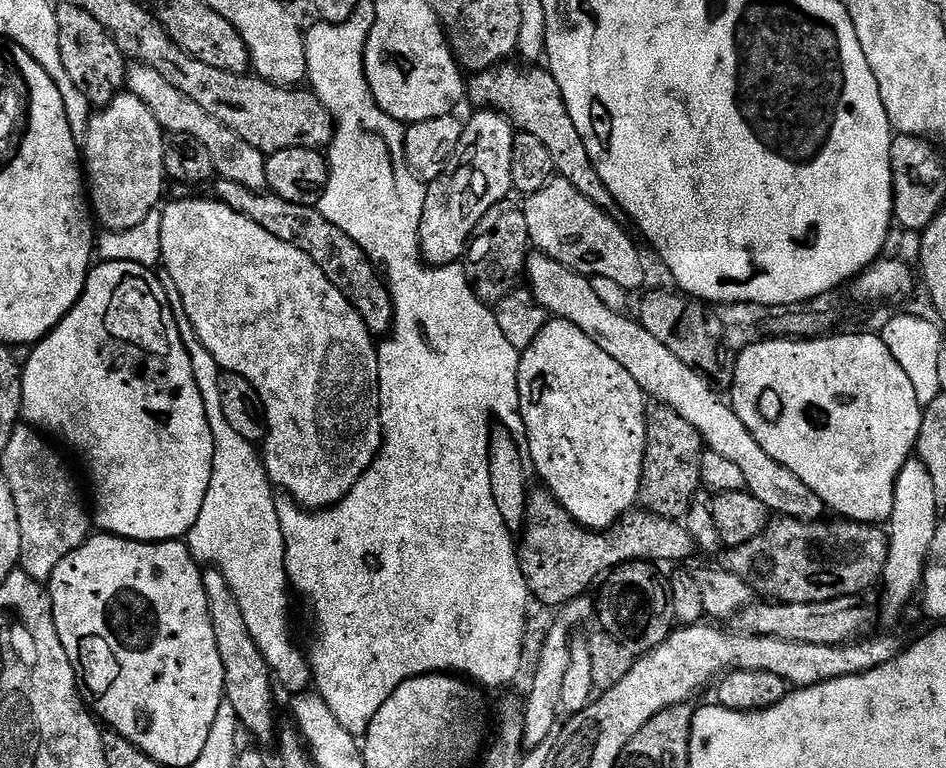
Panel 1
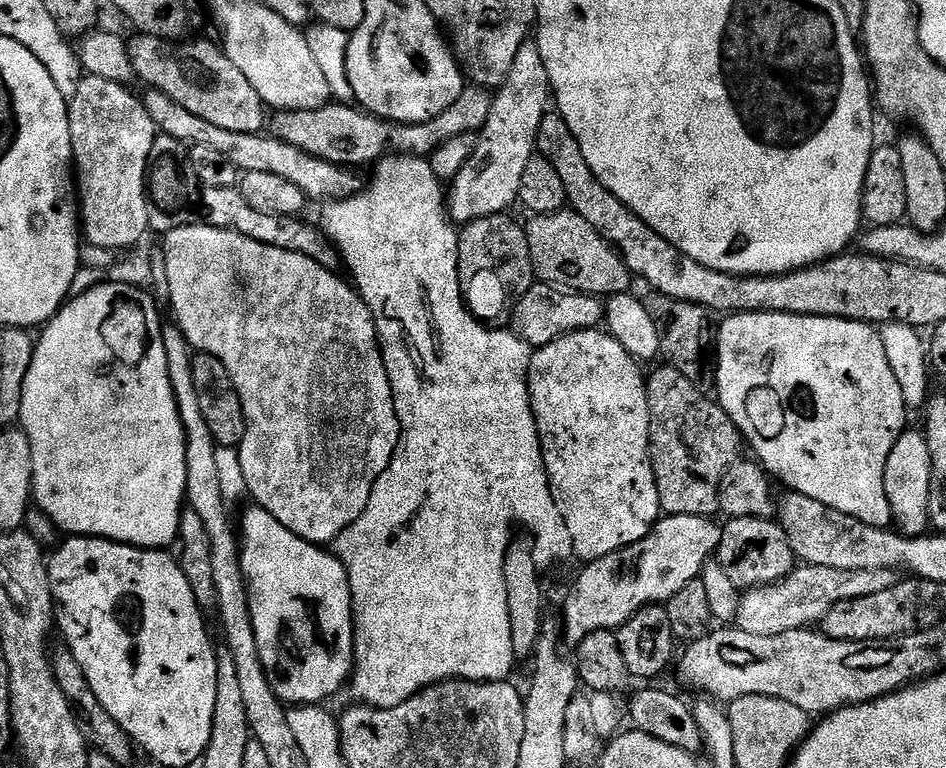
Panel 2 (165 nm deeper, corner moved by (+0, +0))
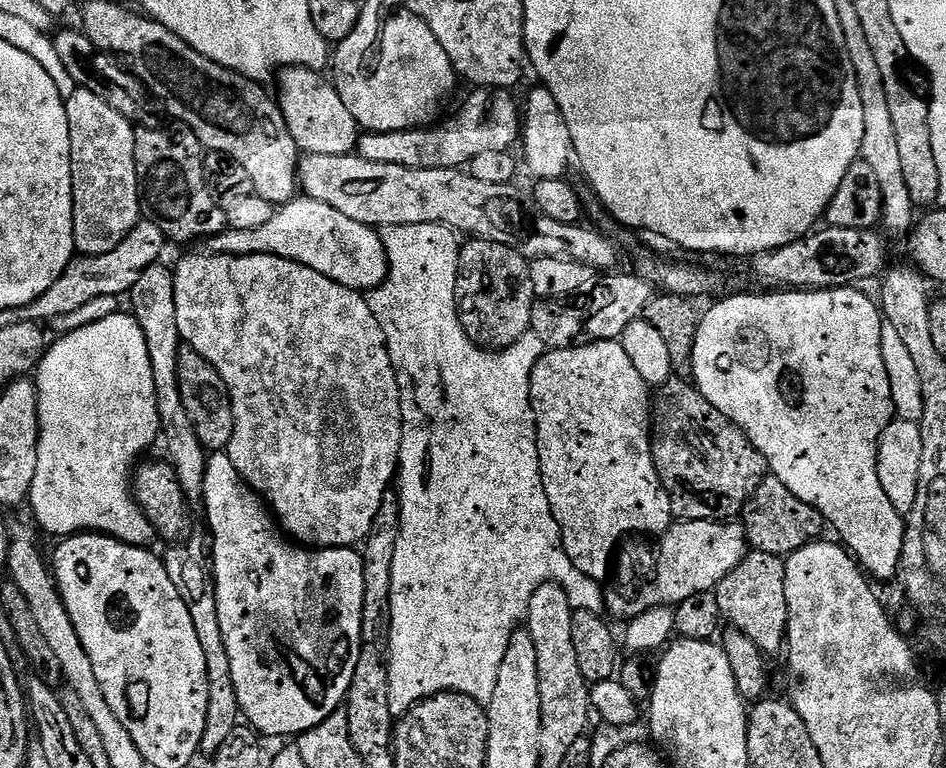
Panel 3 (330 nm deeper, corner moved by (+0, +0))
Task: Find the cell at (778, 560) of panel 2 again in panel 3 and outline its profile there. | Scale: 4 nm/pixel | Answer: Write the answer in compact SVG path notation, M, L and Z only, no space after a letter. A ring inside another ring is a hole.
M759 550L749 551L748 555L744 557L744 561L738 566L734 566L734 570L730 574L726 574L726 578L722 578L722 582L714 590L718 598L721 617L729 625L746 634L754 642L754 646L758 646L758 650L762 650L765 657L768 658L772 658L772 655L779 648L781 651L785 647L786 637L788 635L786 570L784 569L784 563L785 561L781 557L775 556L770 552L761 552Z

